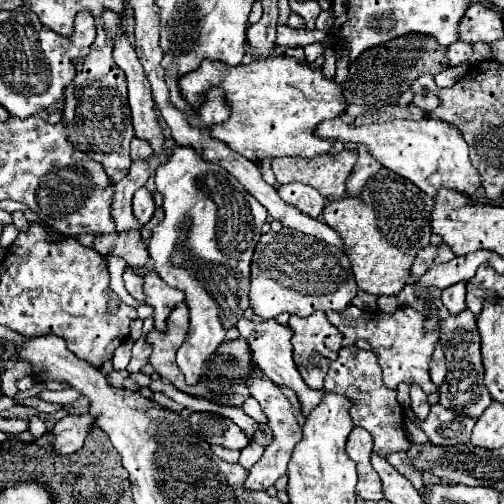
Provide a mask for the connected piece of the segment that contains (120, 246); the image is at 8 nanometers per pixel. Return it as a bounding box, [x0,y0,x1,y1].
[94,229,148,267]

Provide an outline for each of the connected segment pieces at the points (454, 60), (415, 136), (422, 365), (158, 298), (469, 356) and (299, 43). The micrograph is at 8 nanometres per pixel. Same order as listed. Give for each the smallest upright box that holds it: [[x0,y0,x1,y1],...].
[[446,43,472,67],[314,119,480,197],[326,305,438,393],[144,269,184,333],[428,287,492,417],[276,25,328,47]]

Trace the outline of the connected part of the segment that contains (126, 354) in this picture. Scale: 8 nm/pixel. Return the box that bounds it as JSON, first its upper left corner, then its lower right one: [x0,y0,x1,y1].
[112,339,132,371]

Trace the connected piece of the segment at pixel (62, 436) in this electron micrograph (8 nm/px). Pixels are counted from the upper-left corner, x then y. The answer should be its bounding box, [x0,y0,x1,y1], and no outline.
[54,415,96,455]

